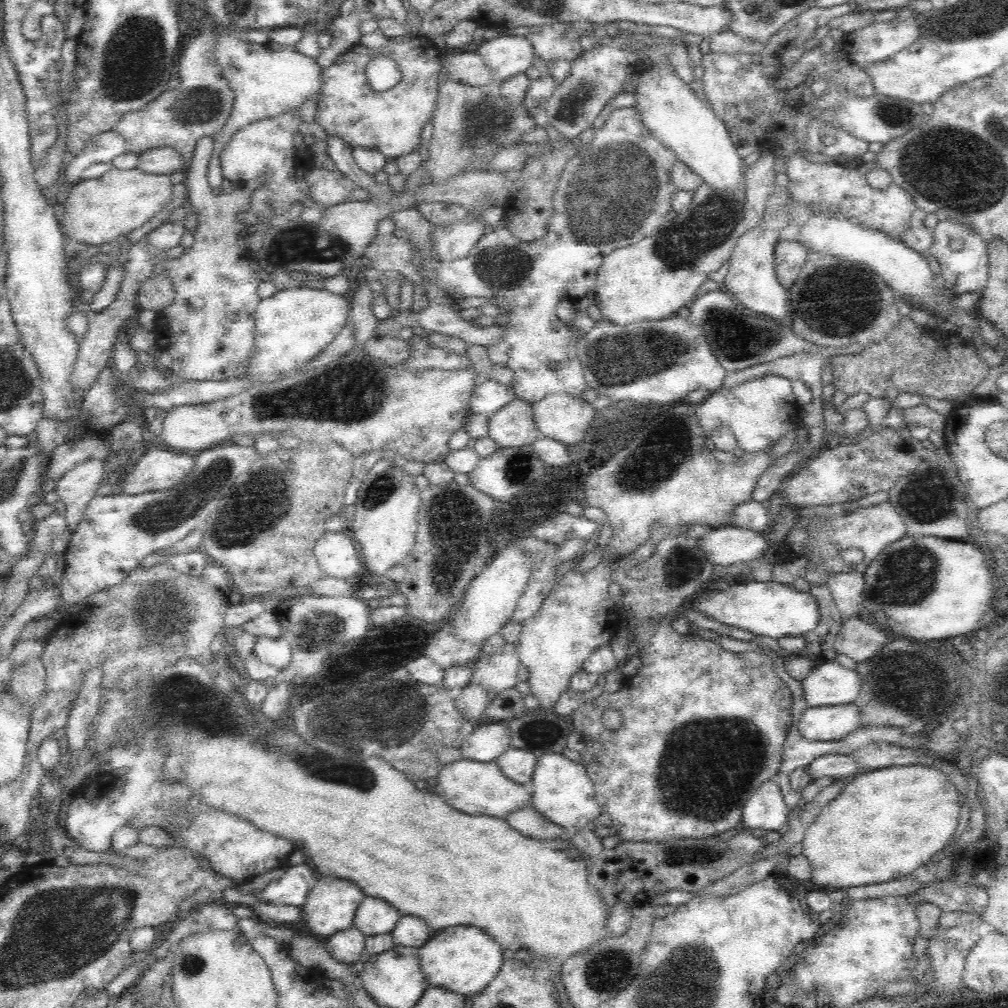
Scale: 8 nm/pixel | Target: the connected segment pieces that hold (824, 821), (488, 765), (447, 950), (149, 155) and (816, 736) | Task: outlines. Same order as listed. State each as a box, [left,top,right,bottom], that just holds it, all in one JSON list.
[[801,764,958,890],[432,758,531,818],[418,926,504,997],[137,147,187,174],[797,706,861,741]]

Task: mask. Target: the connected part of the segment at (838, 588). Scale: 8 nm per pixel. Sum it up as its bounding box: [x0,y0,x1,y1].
[824,572,866,621]

